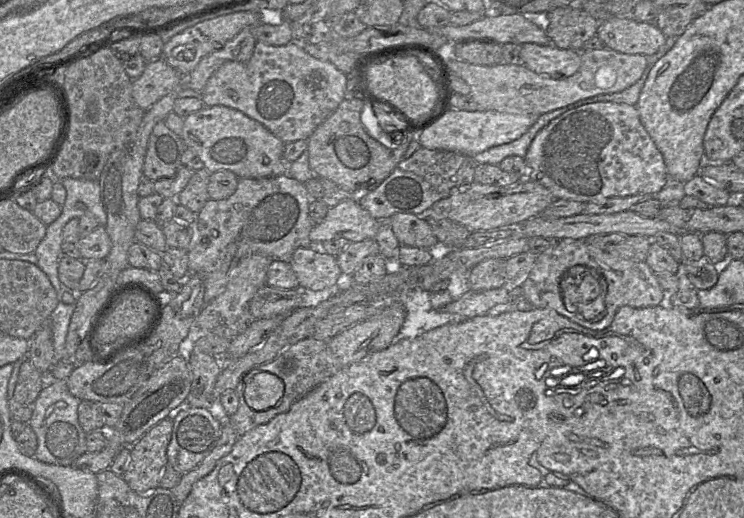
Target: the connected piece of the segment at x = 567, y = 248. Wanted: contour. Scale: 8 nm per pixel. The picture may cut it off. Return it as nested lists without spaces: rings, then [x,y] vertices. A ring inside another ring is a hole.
[[[581,239],[556,241],[549,249],[537,256],[533,268],[520,281],[520,285],[525,298],[534,308],[551,308],[567,319],[588,329],[590,322],[602,323],[604,328],[607,328],[612,323],[618,309],[622,306],[634,308],[653,307],[660,305],[664,300],[664,291],[657,280],[656,274],[646,261],[633,261],[613,256]],[[575,265],[583,265],[596,270],[607,282],[606,309],[600,320],[587,320],[580,313],[570,312],[562,299],[560,291],[561,279],[564,273]]]

